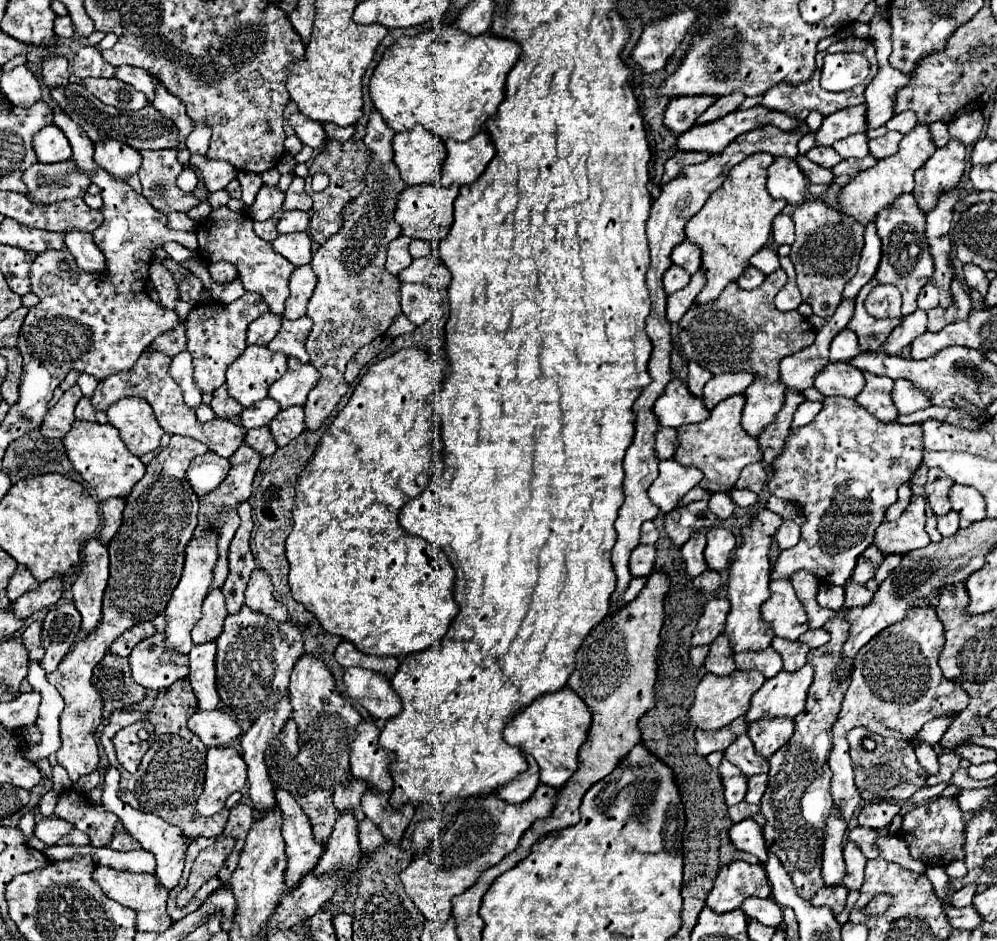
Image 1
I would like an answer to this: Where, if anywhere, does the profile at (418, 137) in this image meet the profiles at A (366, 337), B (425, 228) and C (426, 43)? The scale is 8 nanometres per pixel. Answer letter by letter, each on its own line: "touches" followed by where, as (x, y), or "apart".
A: touches (396, 163)
B: touches (422, 184)
C: touches (424, 128)

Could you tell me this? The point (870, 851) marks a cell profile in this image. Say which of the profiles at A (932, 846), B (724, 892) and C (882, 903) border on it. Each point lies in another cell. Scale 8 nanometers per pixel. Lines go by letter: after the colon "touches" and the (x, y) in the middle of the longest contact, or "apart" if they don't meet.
A: apart
B: apart
C: apart

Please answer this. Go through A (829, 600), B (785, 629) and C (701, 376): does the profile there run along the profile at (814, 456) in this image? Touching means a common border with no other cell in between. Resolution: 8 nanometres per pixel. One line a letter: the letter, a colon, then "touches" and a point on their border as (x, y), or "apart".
A: touches (831, 583)
B: touches (779, 579)
C: apart

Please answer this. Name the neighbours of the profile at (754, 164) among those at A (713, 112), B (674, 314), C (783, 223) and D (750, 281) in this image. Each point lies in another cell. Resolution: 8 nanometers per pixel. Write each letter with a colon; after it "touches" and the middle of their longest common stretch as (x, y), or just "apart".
A: apart
B: touches (702, 287)
C: touches (772, 222)
D: touches (743, 274)

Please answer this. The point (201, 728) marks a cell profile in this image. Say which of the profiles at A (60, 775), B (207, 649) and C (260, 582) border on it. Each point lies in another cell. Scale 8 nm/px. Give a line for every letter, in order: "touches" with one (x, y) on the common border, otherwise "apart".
A: apart
B: touches (208, 709)
C: apart

